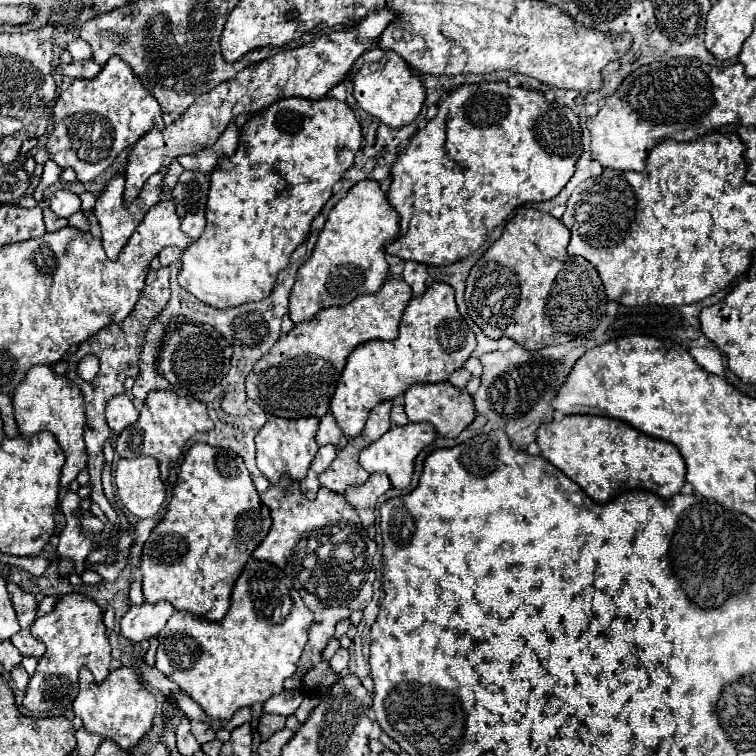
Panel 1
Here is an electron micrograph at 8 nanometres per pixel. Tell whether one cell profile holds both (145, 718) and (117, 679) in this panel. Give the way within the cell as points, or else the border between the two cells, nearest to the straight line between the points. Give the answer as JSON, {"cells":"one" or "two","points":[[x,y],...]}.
{"cells":"one","points":[[138,708]]}

